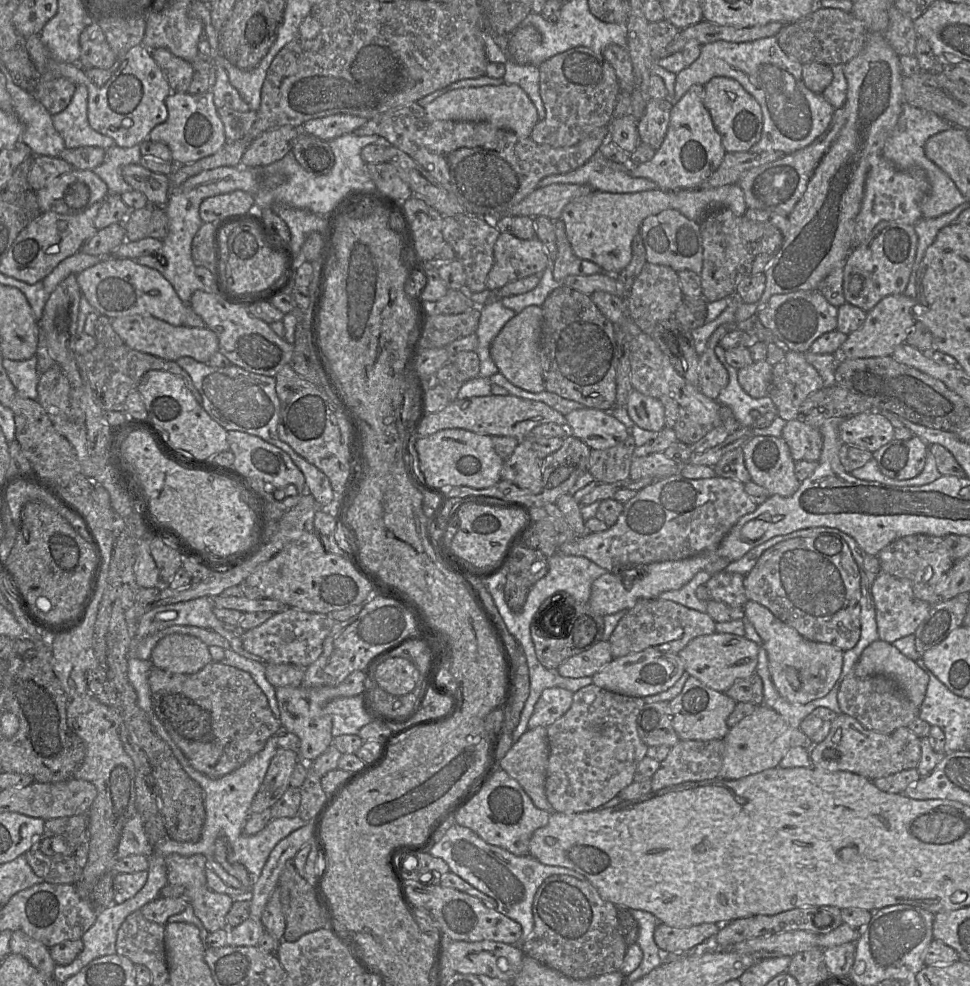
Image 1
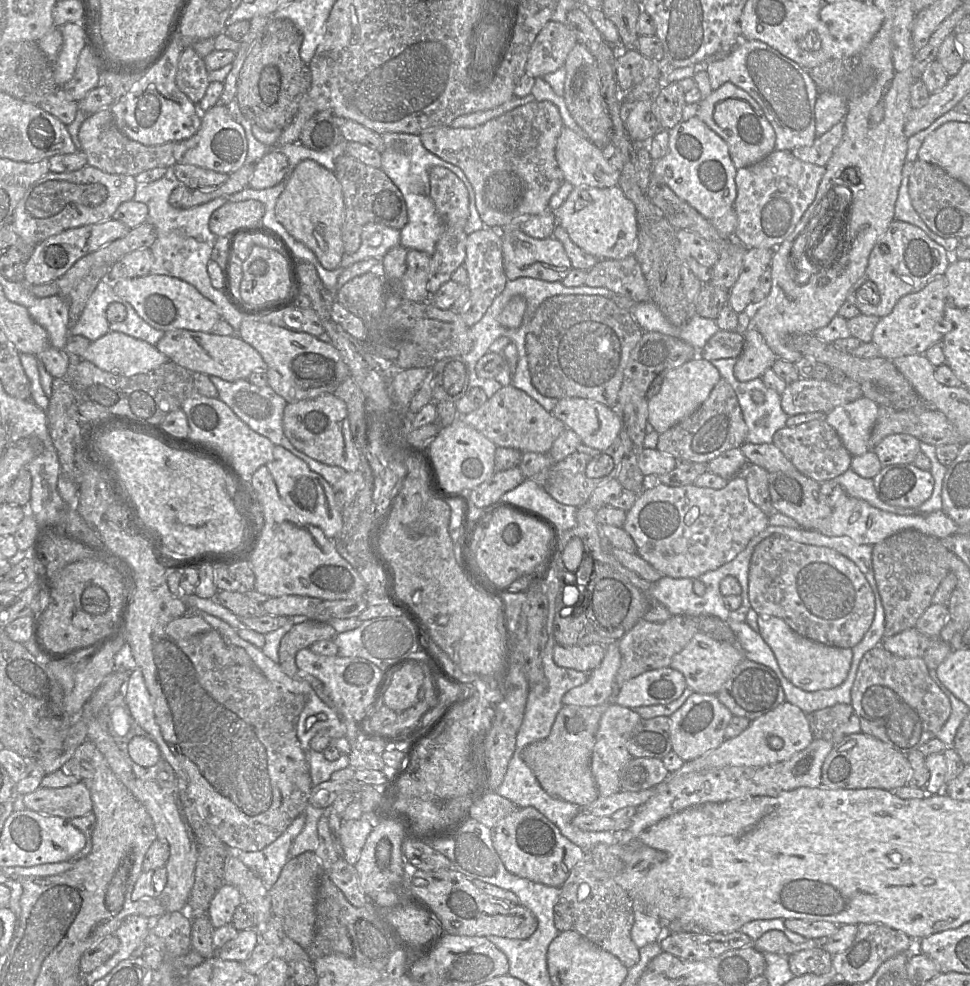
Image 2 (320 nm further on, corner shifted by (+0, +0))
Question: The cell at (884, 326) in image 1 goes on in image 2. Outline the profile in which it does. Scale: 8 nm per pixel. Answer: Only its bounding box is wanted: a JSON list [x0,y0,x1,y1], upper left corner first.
[872,275,952,360]

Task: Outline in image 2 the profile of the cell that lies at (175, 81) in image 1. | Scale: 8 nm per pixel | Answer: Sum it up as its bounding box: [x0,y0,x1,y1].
[176,47,210,104]

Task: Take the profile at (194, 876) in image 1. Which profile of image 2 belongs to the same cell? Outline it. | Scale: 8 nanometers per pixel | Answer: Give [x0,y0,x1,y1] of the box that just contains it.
[207,883,243,929]

